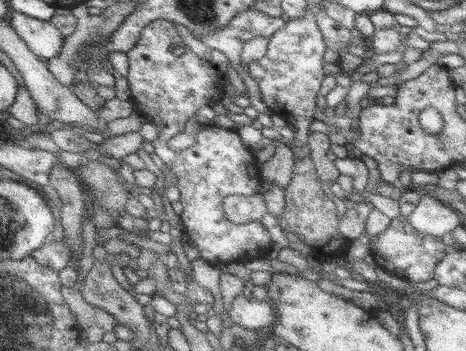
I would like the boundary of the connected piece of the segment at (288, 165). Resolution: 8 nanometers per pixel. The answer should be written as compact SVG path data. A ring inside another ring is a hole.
M275 139L274 142L276 143L274 157L262 165L263 180L266 186L274 184L287 191L294 180L297 160L292 147L281 143L280 139Z

